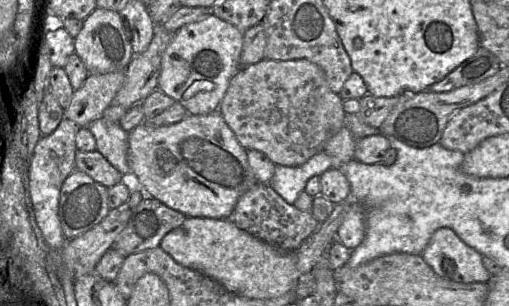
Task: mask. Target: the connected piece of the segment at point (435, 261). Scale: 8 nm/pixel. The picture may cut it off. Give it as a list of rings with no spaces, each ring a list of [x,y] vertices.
[[[448,227],[439,228],[434,232],[422,253],[422,257],[438,276],[454,282],[487,283],[492,276],[483,264],[482,255],[464,243]]]

